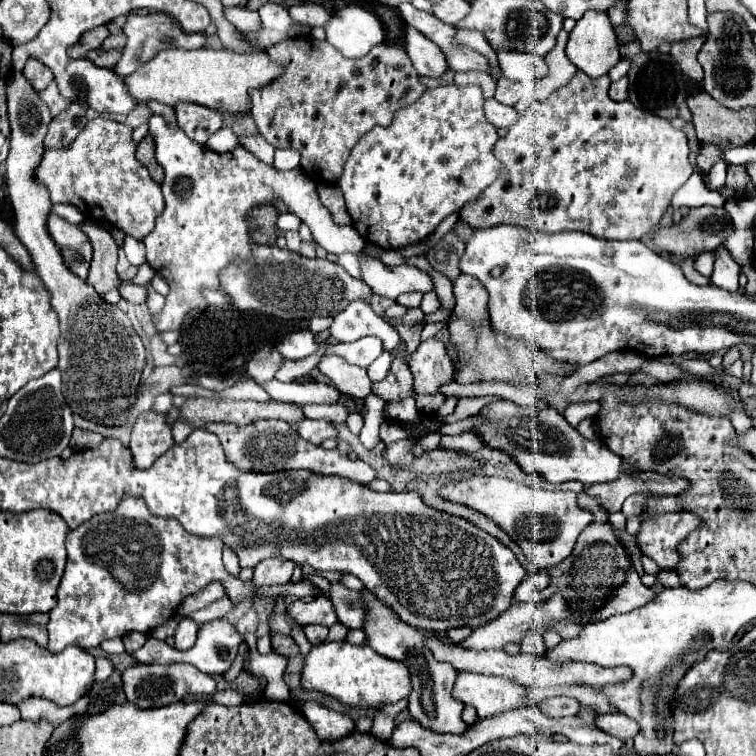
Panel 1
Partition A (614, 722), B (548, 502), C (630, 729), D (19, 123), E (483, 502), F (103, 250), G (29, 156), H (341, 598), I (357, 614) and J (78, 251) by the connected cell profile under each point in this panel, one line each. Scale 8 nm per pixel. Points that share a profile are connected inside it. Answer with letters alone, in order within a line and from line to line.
A C
B E
D G
F
H I
J

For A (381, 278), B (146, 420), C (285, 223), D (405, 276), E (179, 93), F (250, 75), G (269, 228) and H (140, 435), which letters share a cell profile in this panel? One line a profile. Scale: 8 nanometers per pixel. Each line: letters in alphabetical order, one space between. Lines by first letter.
A D
B H
C
E F
G

